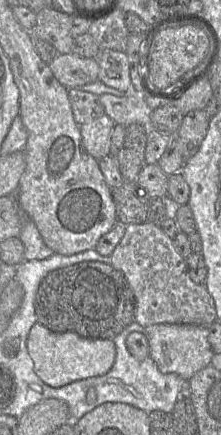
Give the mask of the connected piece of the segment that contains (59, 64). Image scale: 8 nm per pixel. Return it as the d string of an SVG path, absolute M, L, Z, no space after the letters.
M73 53L58 54L49 67L55 78L67 89L98 80L99 65L95 58L79 57Z

